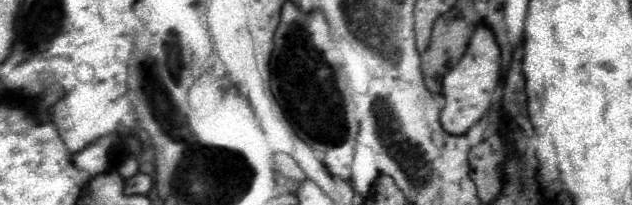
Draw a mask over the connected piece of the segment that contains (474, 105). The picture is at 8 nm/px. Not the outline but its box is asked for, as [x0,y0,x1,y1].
[439,26,501,136]

